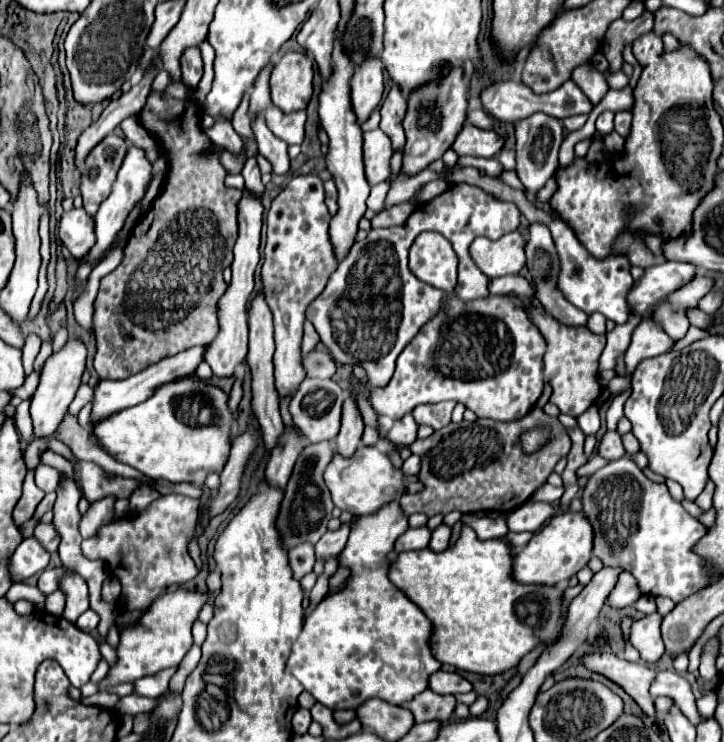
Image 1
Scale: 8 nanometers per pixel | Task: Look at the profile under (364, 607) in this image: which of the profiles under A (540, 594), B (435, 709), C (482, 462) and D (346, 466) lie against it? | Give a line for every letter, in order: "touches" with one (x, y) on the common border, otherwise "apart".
A: touches (418, 609)
B: touches (414, 696)
C: touches (402, 508)
D: touches (378, 508)

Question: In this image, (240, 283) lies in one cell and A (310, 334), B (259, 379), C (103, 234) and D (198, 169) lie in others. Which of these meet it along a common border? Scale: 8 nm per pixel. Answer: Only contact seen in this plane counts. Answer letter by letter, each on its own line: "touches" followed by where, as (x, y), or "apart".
A: apart
B: touches (248, 326)
C: apart
D: touches (238, 228)

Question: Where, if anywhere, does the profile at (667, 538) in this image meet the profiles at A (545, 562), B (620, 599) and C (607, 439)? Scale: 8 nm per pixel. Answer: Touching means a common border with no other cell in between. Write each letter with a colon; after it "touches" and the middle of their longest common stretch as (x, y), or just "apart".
A: touches (592, 531)
B: touches (634, 579)
C: touches (618, 458)

